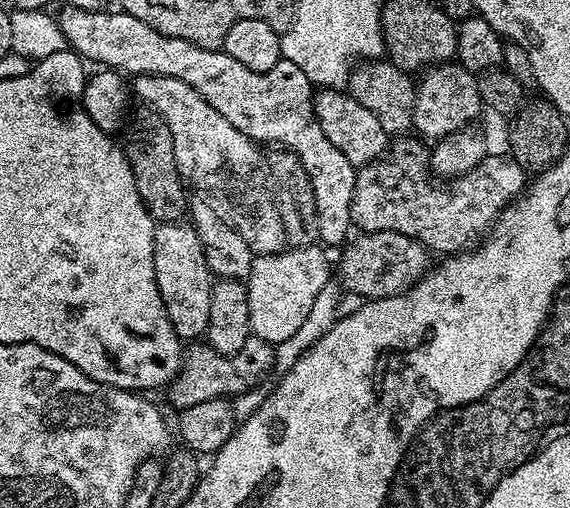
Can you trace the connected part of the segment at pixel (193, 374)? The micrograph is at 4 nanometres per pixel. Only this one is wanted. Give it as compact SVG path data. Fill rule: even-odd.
M250 334L243 349L234 355L220 355L215 348L208 345L193 345L184 352L181 372L177 378L169 384L167 394L169 403L177 407L178 412L191 409L191 405L199 405L199 401L209 401L222 397L242 395L244 391L252 391L258 386L257 383L273 367L273 353L275 347L265 340Z

